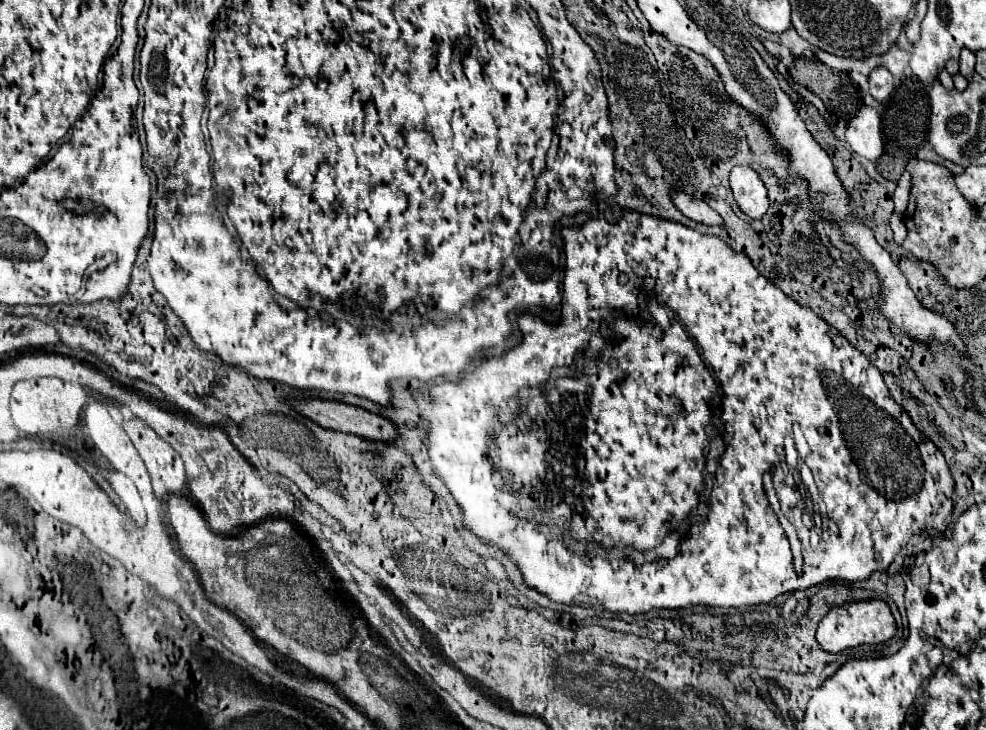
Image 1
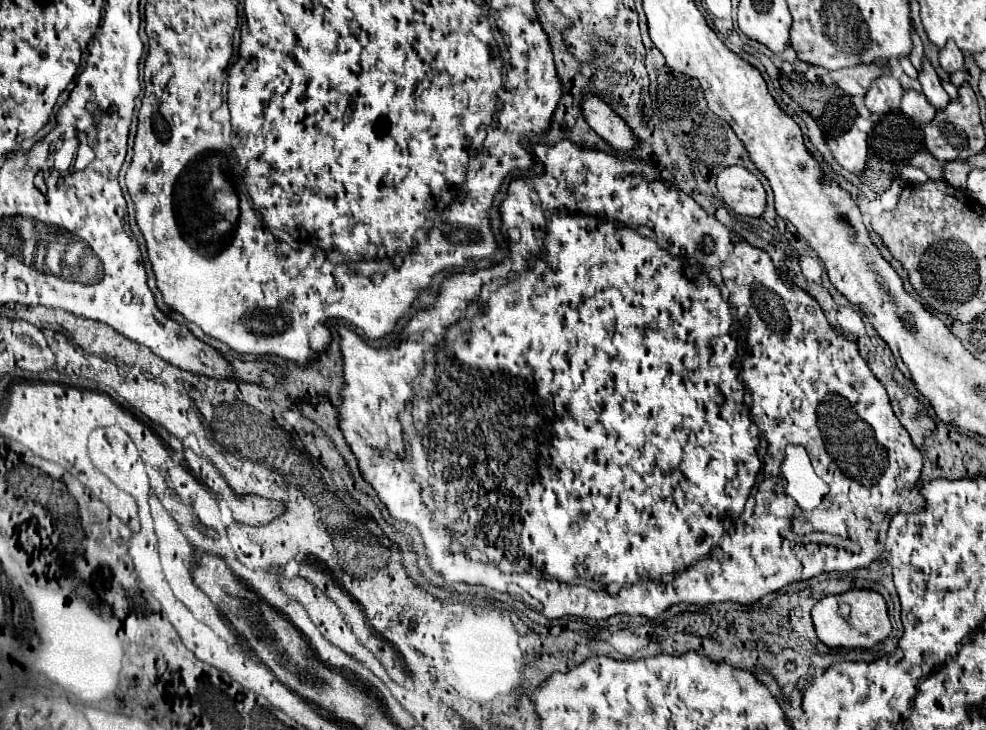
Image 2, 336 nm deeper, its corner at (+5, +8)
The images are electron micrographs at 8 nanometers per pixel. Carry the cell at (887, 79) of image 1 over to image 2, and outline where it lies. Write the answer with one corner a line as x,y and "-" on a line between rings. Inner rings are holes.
883,75
871,83
865,95
865,105
871,113
877,113
877,115
897,113
901,107
903,93
905,89
893,75

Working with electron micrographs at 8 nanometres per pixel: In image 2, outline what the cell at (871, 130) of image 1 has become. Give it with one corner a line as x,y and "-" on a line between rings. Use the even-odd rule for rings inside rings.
853,125
851,131
847,131
841,137
827,139
827,145
833,153
833,159
843,169
847,169
851,173
863,171
869,149
867,149
867,135
863,131
859,131
857,125

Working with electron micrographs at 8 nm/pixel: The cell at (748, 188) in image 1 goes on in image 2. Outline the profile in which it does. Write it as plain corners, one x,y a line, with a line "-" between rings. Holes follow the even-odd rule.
727,167
717,175
717,189
723,203
739,213
749,217
761,217
767,205
767,195
761,181
743,167

